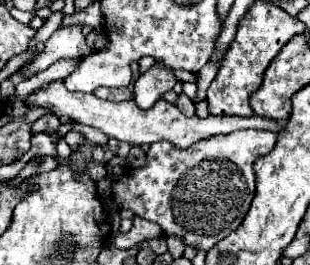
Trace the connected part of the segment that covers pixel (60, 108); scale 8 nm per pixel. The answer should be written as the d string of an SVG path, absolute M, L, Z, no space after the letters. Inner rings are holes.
M54 80L42 88L38 88L36 92L28 94L24 98L26 106L38 106L38 108L46 108L48 112L56 114L56 116L68 116L70 120L78 122L78 124L86 124L92 128L102 130L108 138L116 138L120 142L128 142L130 146L142 146L142 144L154 144L160 140L170 140L172 144L176 144L178 148L188 148L198 140L210 138L214 134L230 134L242 128L260 128L260 130L272 130L272 132L280 132L282 126L276 120L270 118L260 118L260 116L208 116L208 118L186 118L176 104L170 104L166 100L158 100L150 110L142 110L138 108L138 104L134 100L124 100L124 102L110 102L110 100L102 100L96 98L94 94L86 94L86 92L70 92L66 90L62 80Z

